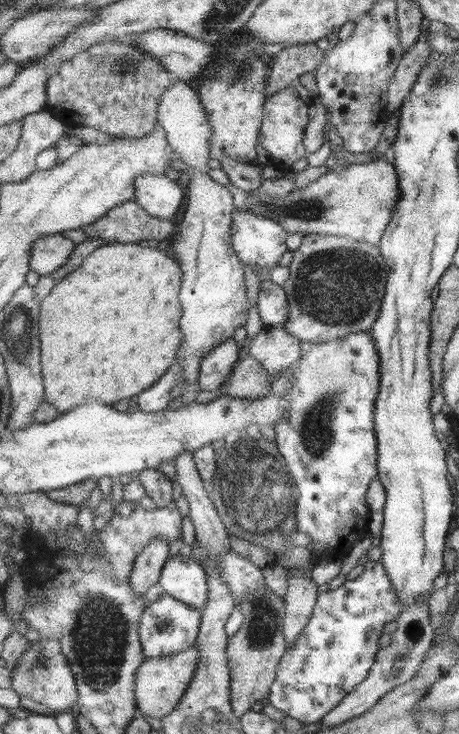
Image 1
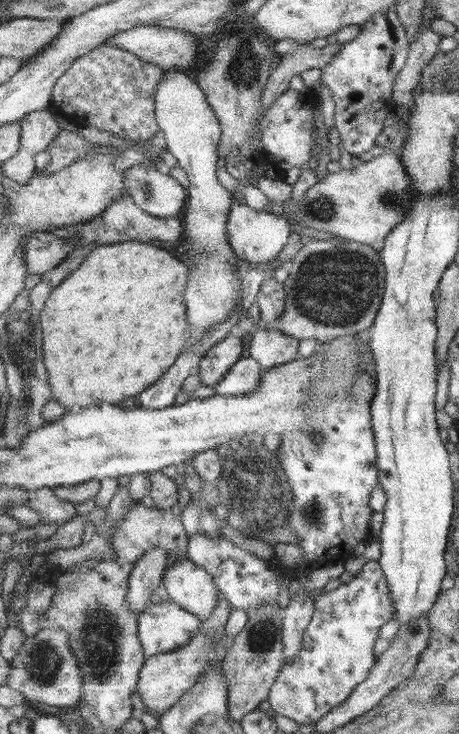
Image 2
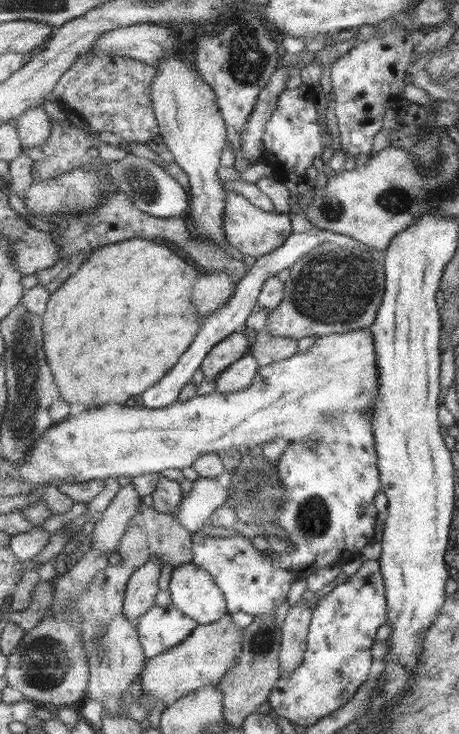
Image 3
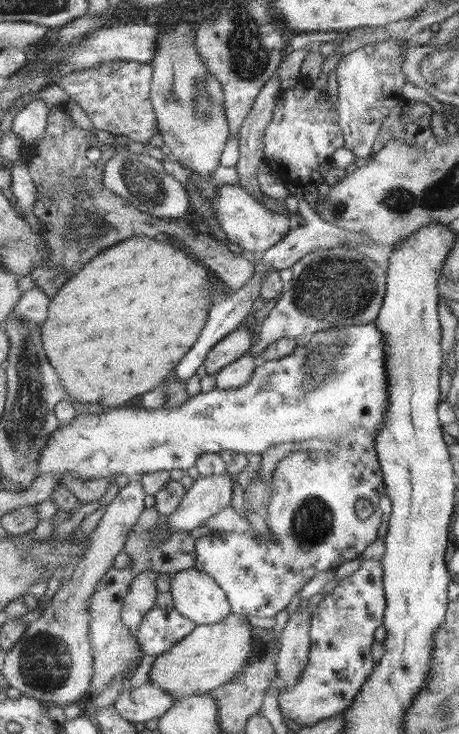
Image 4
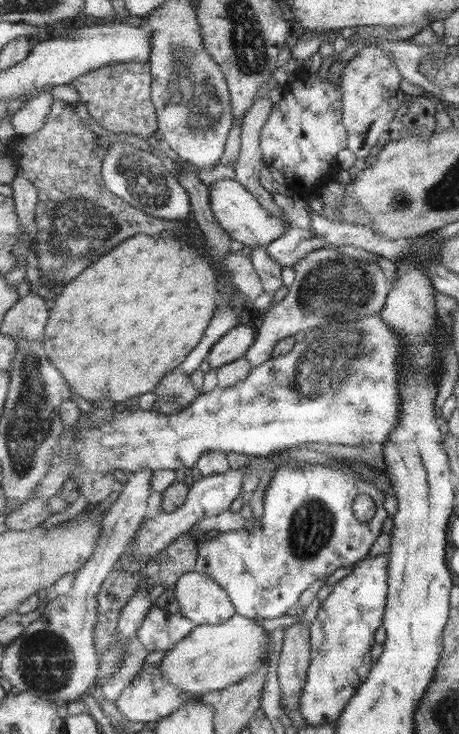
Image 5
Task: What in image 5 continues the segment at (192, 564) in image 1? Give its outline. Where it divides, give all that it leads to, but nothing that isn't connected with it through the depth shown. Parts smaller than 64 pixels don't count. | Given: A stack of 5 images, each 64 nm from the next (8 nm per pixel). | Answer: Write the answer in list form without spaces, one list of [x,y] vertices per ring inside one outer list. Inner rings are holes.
[[[201,571],[183,573],[173,590],[180,605],[180,613],[197,625],[216,625],[227,622],[236,613],[228,592],[212,577]]]

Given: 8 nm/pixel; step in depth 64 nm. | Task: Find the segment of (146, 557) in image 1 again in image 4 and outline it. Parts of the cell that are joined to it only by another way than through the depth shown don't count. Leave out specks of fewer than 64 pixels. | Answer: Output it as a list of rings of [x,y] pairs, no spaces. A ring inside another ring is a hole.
[[[150,570],[138,574],[131,583],[130,594],[124,600],[122,619],[134,634],[139,630],[147,613],[155,606],[157,576],[157,573]]]

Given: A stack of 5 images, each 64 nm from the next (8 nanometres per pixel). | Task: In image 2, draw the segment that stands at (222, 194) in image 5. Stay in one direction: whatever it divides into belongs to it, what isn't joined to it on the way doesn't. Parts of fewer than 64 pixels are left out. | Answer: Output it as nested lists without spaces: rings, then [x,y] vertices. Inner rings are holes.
[[[234,200],[228,221],[230,243],[239,259],[248,261],[253,266],[273,263],[279,254],[285,251],[291,236],[291,226],[286,216],[277,216],[266,210],[255,210],[247,204]]]

